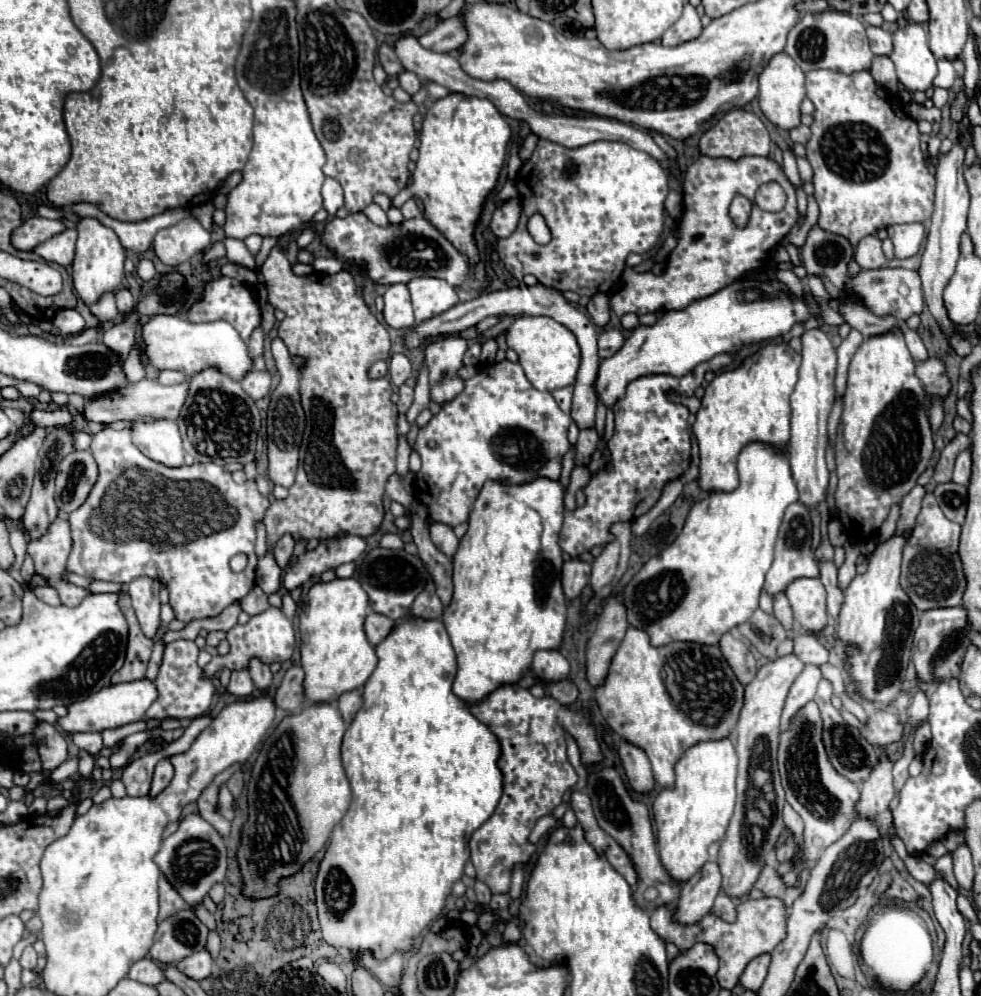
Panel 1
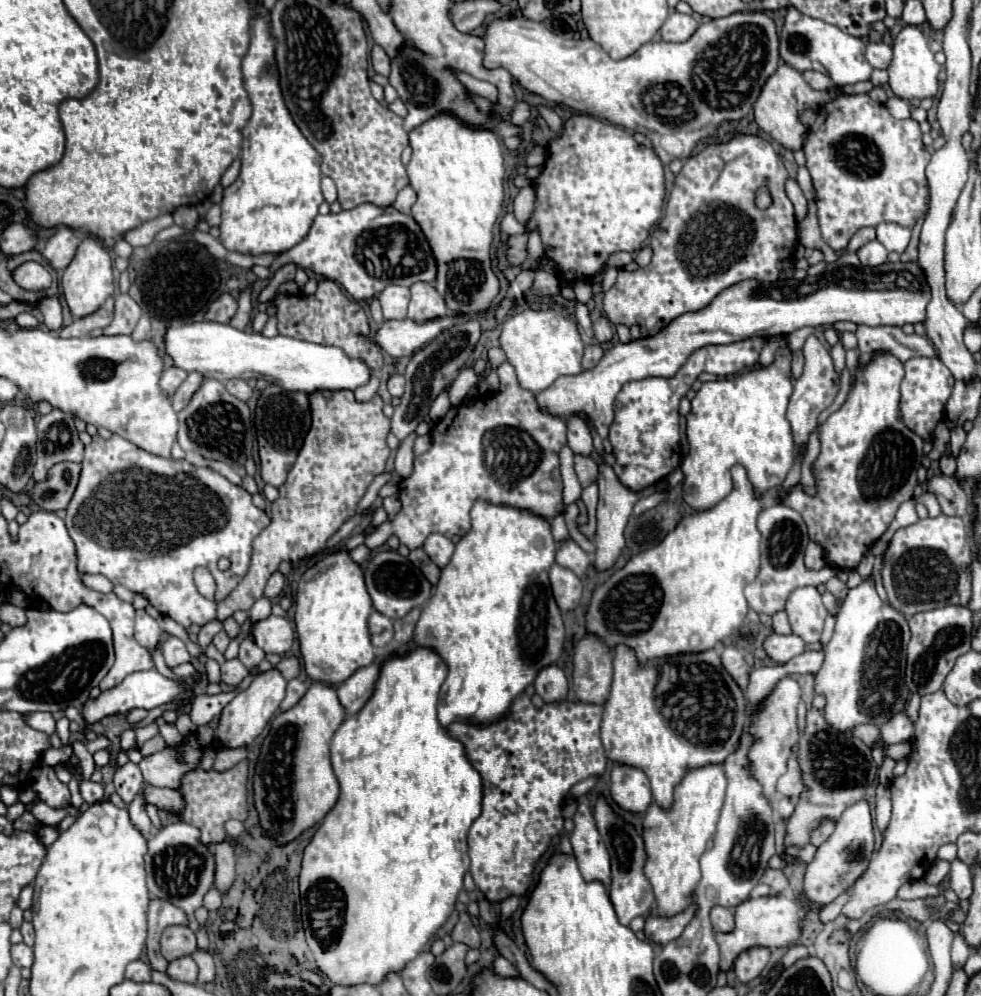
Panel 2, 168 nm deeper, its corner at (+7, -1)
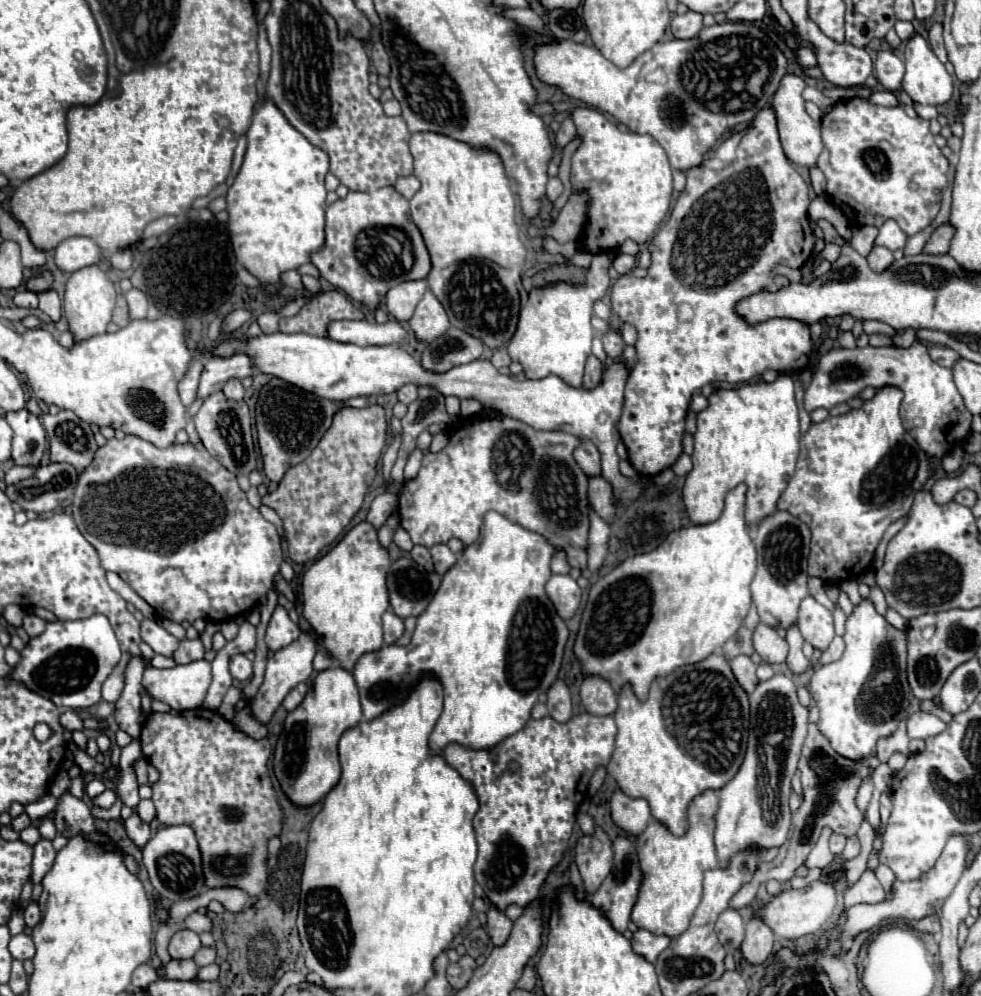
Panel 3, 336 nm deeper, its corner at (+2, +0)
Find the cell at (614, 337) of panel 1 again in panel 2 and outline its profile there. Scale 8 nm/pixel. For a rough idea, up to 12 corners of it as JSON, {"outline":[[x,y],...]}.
{"outline":[[588,344],[582,368],[594,368],[604,356],[602,346]]}

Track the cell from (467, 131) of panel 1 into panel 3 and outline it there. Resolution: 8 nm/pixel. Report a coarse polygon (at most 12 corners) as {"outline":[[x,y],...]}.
{"outline":[[413,133],[411,217],[453,327],[493,351],[525,245],[493,151]]}

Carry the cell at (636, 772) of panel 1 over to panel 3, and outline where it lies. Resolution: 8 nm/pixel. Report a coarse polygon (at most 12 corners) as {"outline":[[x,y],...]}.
{"outline":[[617,789],[611,819],[627,837],[637,837],[651,821],[645,799]]}

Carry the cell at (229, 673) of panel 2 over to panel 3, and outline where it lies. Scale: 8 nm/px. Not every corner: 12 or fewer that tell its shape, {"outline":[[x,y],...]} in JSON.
{"outline":[[245,655],[229,659],[229,671],[237,681],[253,675],[251,661]]}

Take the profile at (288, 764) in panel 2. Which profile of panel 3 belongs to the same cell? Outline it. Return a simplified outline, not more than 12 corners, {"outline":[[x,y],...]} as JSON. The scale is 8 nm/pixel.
{"outline":[[321,671],[287,715],[275,777],[309,807],[337,785],[359,725],[353,673]]}

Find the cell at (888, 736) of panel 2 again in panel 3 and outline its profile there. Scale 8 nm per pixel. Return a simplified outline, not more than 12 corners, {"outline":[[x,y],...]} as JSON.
{"outline":[[917,711],[907,719],[909,739],[939,735],[947,723]]}

